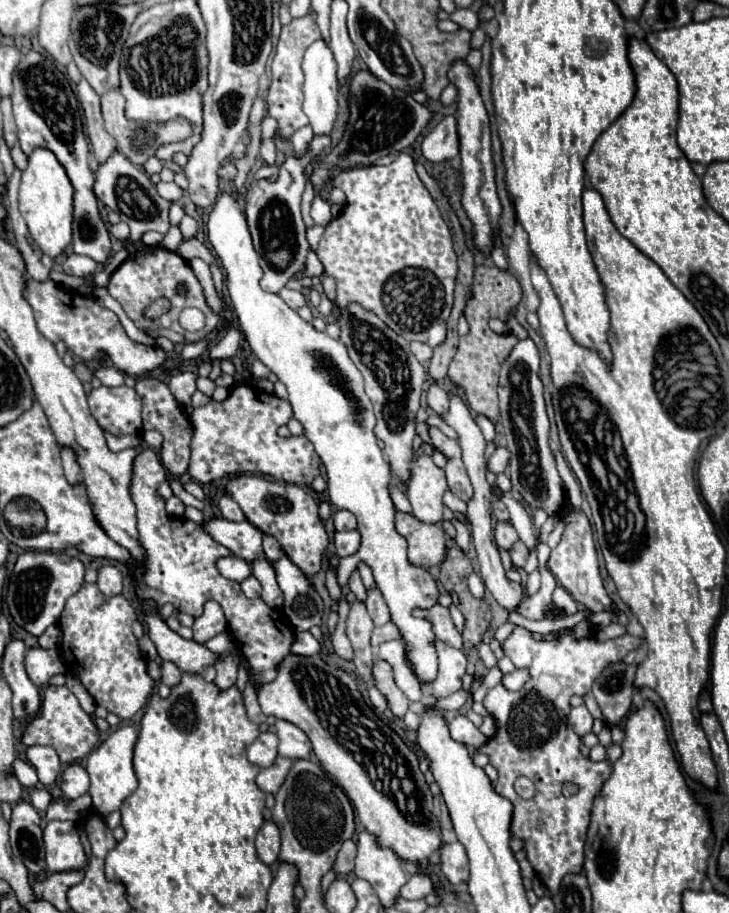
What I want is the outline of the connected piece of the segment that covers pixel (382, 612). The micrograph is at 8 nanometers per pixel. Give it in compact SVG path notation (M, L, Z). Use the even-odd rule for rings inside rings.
M378 587L370 589L368 591L368 599L366 599L366 607L368 607L368 613L374 621L374 625L386 625L390 621L390 611L388 611L388 605L380 593Z

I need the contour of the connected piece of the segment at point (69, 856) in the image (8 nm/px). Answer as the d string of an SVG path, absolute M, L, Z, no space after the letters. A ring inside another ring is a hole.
M50 821L44 829L44 843L46 843L46 869L50 873L86 869L88 859L80 843L76 823Z

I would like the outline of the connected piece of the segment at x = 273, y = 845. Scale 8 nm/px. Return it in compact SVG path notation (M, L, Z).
M266 821L256 837L256 851L258 857L266 863L272 865L278 861L278 853L280 853L280 829L276 827L274 821Z

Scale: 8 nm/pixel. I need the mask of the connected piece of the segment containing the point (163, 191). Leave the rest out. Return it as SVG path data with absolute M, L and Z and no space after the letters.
M160 181L158 183L158 193L160 193L160 197L164 197L164 199L168 199L168 201L178 201L180 197L182 197L182 189L172 181L172 183L164 183L164 181Z

